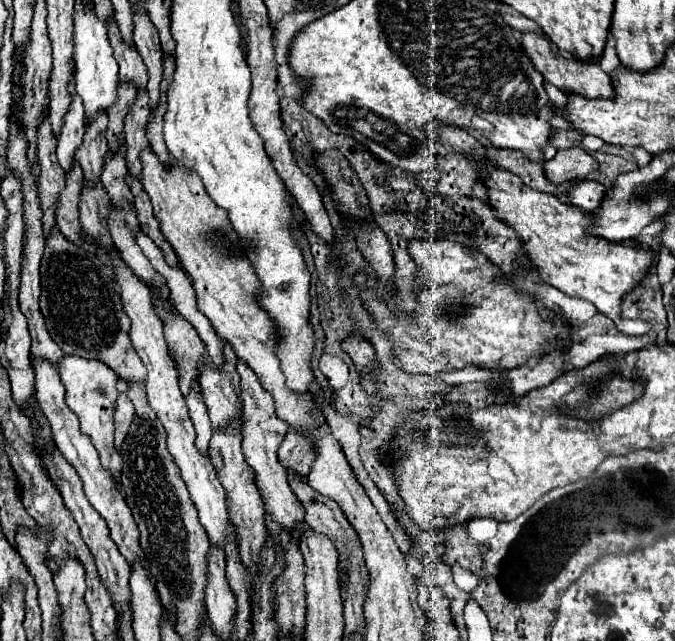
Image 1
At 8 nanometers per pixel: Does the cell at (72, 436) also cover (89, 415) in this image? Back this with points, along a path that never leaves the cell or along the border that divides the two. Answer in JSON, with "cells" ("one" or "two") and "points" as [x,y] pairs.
{"cells":"two","points":[[58,371],[65,387],[68,407],[76,413],[77,420],[80,422],[80,429],[94,444],[99,453],[103,468],[111,475]]}

